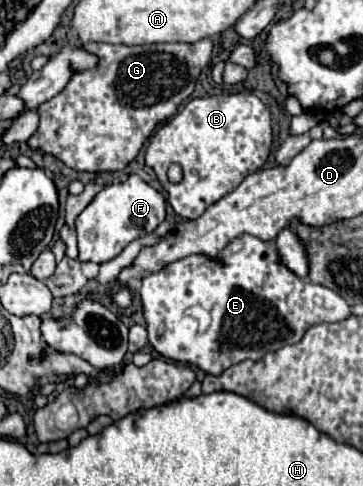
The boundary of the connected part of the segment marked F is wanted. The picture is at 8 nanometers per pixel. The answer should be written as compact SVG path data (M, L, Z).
M131 175L125 183L107 185L95 199L83 209L75 221L79 241L79 261L107 263L117 257L131 241L153 233L165 221L163 195L147 185L139 175Z

